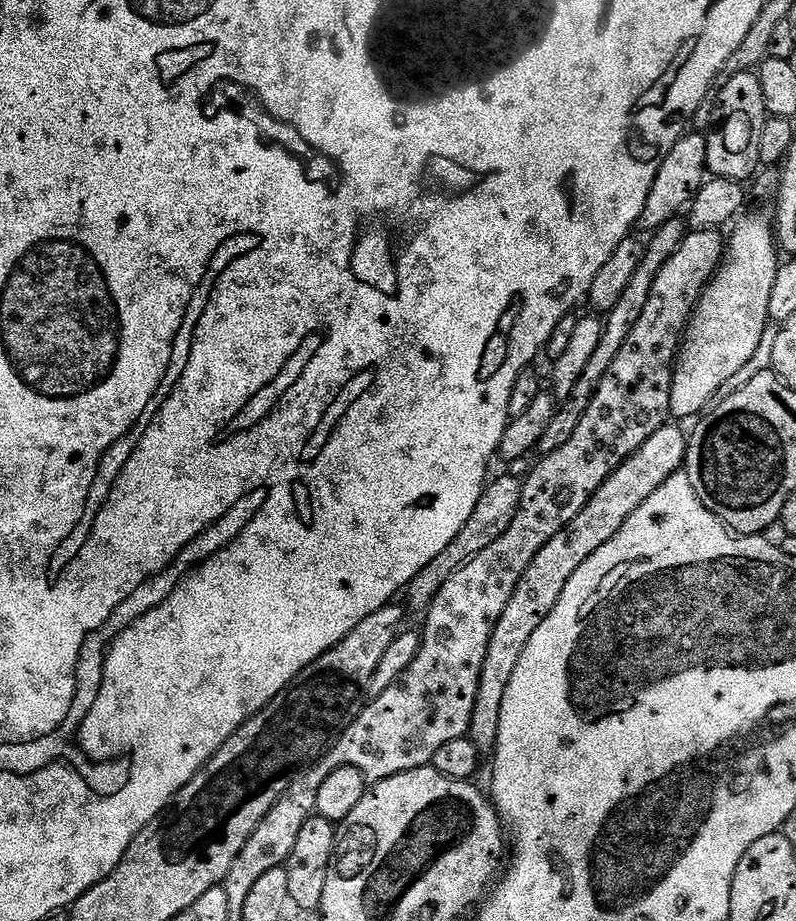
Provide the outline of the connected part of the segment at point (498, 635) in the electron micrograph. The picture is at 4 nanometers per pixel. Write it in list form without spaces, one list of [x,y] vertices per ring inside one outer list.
[[[671,422],[661,424],[660,428],[654,429],[641,445],[613,467],[609,475],[596,487],[596,491],[579,505],[575,515],[563,526],[557,528],[525,565],[513,588],[507,593],[500,616],[492,625],[488,649],[479,672],[480,684],[476,690],[476,701],[472,715],[466,724],[467,735],[477,748],[488,750],[496,743],[502,694],[506,690],[510,674],[520,656],[520,649],[528,639],[528,633],[552,608],[548,604],[548,596],[553,596],[556,600],[560,597],[568,579],[584,563],[584,559],[591,556],[615,535],[624,521],[633,514],[642,501],[650,494],[654,494],[658,486],[685,467],[687,455],[686,432]]]

